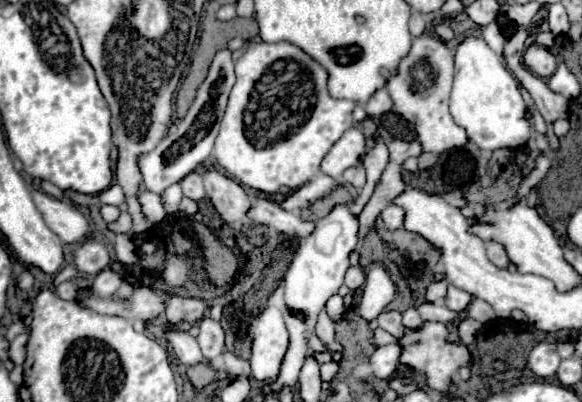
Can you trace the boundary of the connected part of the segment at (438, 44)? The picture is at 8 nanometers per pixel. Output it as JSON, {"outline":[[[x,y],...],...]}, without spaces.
{"outline":[[[423,34],[413,40],[409,56],[399,66],[399,74],[389,78],[387,92],[391,94],[395,112],[401,114],[415,128],[423,152],[441,154],[445,150],[463,148],[469,144],[465,130],[457,126],[449,114],[451,86],[453,86],[453,50],[431,34]]]}

